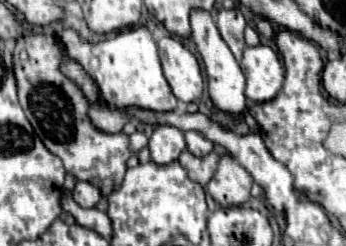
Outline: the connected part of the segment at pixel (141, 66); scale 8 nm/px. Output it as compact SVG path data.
M134 26L134 28L122 30L116 36L98 44L84 42L74 30L66 30L66 28L56 28L56 38L64 44L66 54L78 60L86 68L86 72L90 72L90 76L98 80L98 86L102 88L102 98L108 102L108 106L90 108L88 112L96 130L106 132L106 134L120 132L128 120L126 116L122 116L122 112L118 112L118 108L138 106L138 108L150 108L156 112L166 112L166 110L176 108L178 100L172 94L162 74L158 48L146 26Z

